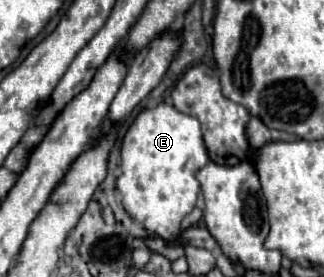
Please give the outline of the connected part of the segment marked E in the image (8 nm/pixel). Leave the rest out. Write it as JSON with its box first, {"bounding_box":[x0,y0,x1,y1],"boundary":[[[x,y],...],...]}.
{"bounding_box":[117,103,209,239],"boundary":[[[167,103],[139,111],[121,145],[121,175],[117,177],[117,191],[125,211],[149,233],[163,239],[175,239],[181,233],[181,219],[193,211],[199,195],[195,173],[207,163],[209,155],[195,117],[183,115]]]}

